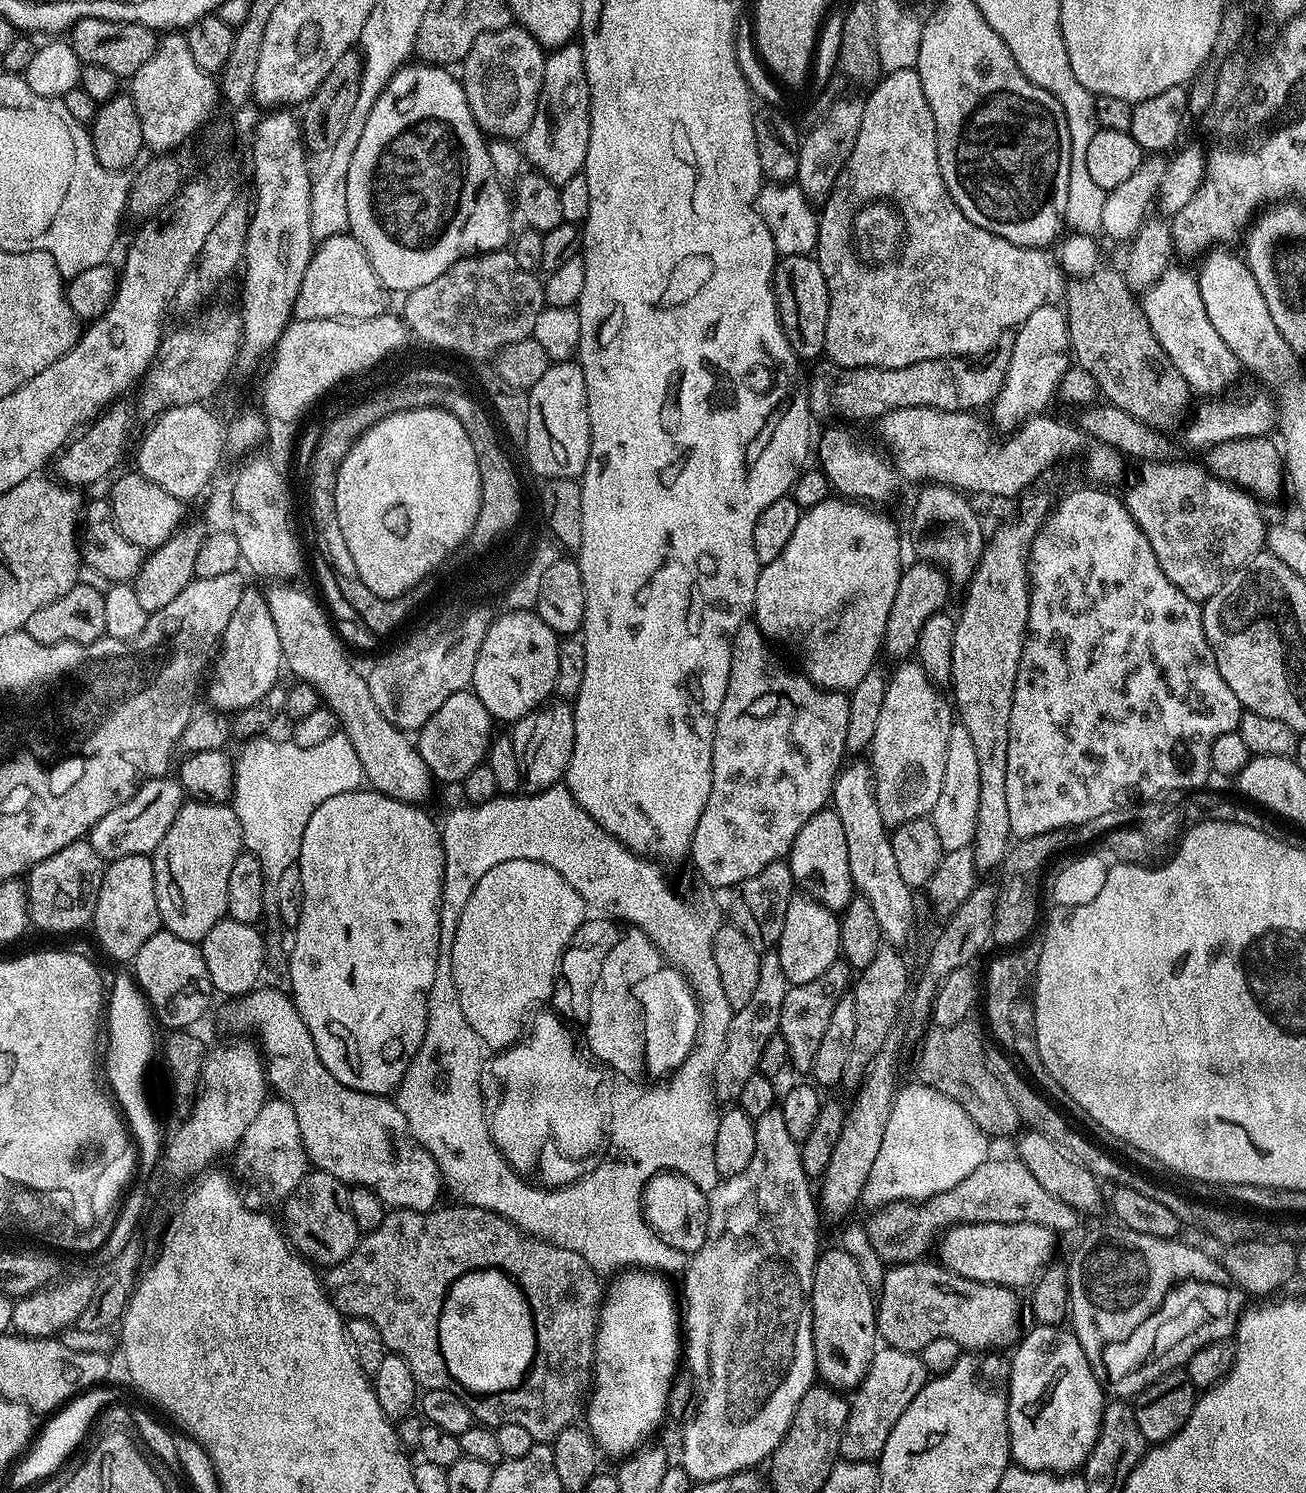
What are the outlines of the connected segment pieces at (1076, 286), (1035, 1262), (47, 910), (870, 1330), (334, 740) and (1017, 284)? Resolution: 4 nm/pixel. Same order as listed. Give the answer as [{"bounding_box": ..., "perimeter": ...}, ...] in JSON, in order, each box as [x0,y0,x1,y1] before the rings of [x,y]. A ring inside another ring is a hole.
[{"bounding_box":[1059,234,1190,429],"perimeter":[[[1068,234],[1059,241],[1060,268],[1066,275],[1072,276],[1068,284],[1068,343],[1075,363],[1094,378],[1099,395],[1109,405],[1120,407],[1136,419],[1156,429],[1167,429],[1167,424],[1176,424],[1180,415],[1188,408],[1190,389],[1186,378],[1178,374],[1178,366],[1170,362],[1166,350],[1154,338],[1154,330],[1150,330],[1150,322],[1146,318],[1137,293],[1124,280],[1124,273],[1119,267],[1111,268],[1104,261],[1096,236]]]},{"bounding_box":[939,1224,1057,1290],"perimeter":[[[958,1224],[943,1233],[940,1244],[939,1263],[956,1274],[974,1278],[976,1282],[1001,1284],[1013,1290],[1027,1289],[1039,1277],[1053,1259],[1057,1233],[1042,1224]]]},{"bounding_box":[27,839,105,932],"perimeter":[[[87,839],[50,854],[27,873],[28,919],[31,927],[44,932],[76,932],[88,928],[96,909],[100,879],[104,877],[105,861]]]},{"bounding_box":[812,1246,878,1390],"perimeter":[[[833,1246],[833,1248],[825,1247],[823,1251],[816,1257],[816,1269],[812,1275],[812,1341],[814,1342],[814,1354],[816,1355],[816,1370],[819,1379],[823,1383],[837,1389],[849,1390],[855,1389],[864,1381],[864,1375],[868,1372],[868,1367],[872,1361],[873,1354],[876,1353],[878,1347],[878,1333],[876,1331],[876,1300],[874,1299],[873,1289],[866,1286],[866,1282],[862,1282],[862,1270],[858,1270],[858,1262],[842,1247]]]},{"bounding_box":[234,734,362,886],"perimeter":[[[337,734],[326,738],[326,742],[318,742],[318,746],[300,748],[297,744],[285,742],[275,744],[269,738],[257,738],[243,745],[244,753],[235,761],[236,786],[234,789],[234,807],[240,823],[242,844],[247,851],[258,858],[262,866],[265,885],[275,886],[283,871],[295,865],[300,859],[302,834],[306,830],[306,822],[310,822],[310,814],[326,798],[334,798],[334,794],[355,792],[361,787],[362,773],[358,754],[354,754],[354,746],[350,746],[347,736]]]},{"bounding_box":[814,67,1052,368],"perimeter":[[[915,67],[889,71],[872,90],[868,100],[863,101],[862,130],[858,130],[858,142],[854,142],[854,150],[842,174],[834,182],[832,193],[818,212],[820,229],[814,258],[820,263],[828,287],[828,317],[824,343],[827,359],[841,368],[901,368],[914,362],[943,356],[982,356],[993,351],[996,345],[1001,343],[1003,336],[1000,335],[1007,328],[1019,328],[1023,320],[1030,318],[1030,314],[1034,314],[1034,310],[1038,310],[1049,299],[1048,291],[1052,288],[1052,268],[1048,265],[1047,256],[1049,253],[1038,248],[1020,248],[1014,242],[1006,242],[1006,238],[995,236],[990,230],[982,230],[982,226],[974,226],[974,222],[970,222],[970,218],[966,218],[966,214],[958,210],[954,198],[950,198],[942,182],[938,166],[934,114],[926,102],[926,94],[922,90],[920,76],[916,73]]]}]

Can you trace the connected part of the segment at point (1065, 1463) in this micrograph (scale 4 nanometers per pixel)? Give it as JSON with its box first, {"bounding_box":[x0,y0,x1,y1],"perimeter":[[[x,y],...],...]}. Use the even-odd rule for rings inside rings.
{"bounding_box":[1008,1326,1106,1474],"perimeter":[[[1036,1326],[1033,1329],[1033,1332],[1023,1333],[1022,1339],[1015,1345],[1016,1353],[1010,1356],[1008,1374],[1010,1456],[1019,1467],[1031,1472],[1072,1474],[1083,1469],[1090,1450],[1094,1450],[1094,1442],[1100,1433],[1106,1393],[1101,1388],[1075,1332],[1064,1326]]]}

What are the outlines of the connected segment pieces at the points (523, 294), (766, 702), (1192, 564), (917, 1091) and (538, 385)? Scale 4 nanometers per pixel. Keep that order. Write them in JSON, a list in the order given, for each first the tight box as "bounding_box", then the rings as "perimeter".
[{"bounding_box":[402,250,546,355],"perimeter":[[[508,250],[463,256],[442,274],[438,274],[434,282],[418,286],[413,292],[407,293],[403,300],[402,319],[413,327],[415,333],[428,340],[435,340],[436,344],[458,348],[473,355],[497,353],[504,347],[504,340],[513,340],[524,333],[532,334],[538,314],[546,307],[541,277],[536,272],[522,270]]]},{"bounding_box":[690,622,850,890],"perimeter":[[[745,622],[737,631],[736,635],[732,637],[732,661],[730,662],[730,682],[726,686],[726,698],[722,698],[722,706],[716,714],[716,729],[712,735],[712,785],[710,786],[710,798],[706,798],[706,806],[702,810],[702,818],[698,818],[698,826],[694,830],[694,838],[692,839],[692,846],[690,849],[690,861],[696,867],[696,872],[709,884],[712,890],[717,888],[729,888],[731,884],[742,882],[746,878],[750,878],[754,874],[758,874],[758,870],[762,870],[766,866],[770,866],[770,862],[775,860],[784,860],[788,853],[792,851],[792,843],[798,834],[798,830],[802,830],[802,826],[806,826],[806,822],[815,812],[825,811],[826,805],[829,803],[832,794],[832,785],[836,782],[836,777],[841,771],[842,763],[840,759],[846,756],[844,751],[844,743],[846,742],[846,722],[850,722],[850,706],[848,705],[848,697],[840,690],[825,690],[819,684],[815,684],[813,680],[809,680],[807,676],[801,674],[799,671],[791,672],[774,653],[771,652],[769,641],[760,633],[760,629],[756,627],[755,623]]]},{"bounding_box":[1122,463,1266,602],"perimeter":[[[1145,463],[1136,485],[1128,493],[1123,493],[1122,499],[1142,534],[1146,534],[1154,550],[1154,558],[1158,558],[1158,566],[1166,578],[1170,578],[1170,582],[1174,582],[1174,586],[1178,586],[1178,590],[1191,600],[1203,602],[1215,594],[1230,573],[1261,555],[1266,544],[1266,519],[1260,513],[1257,497],[1251,492],[1214,478],[1199,463],[1182,463]]]},{"bounding_box":[859,1082,989,1210],"perimeter":[[[911,1082],[897,1091],[890,1110],[890,1122],[886,1122],[886,1134],[882,1134],[882,1146],[878,1149],[878,1158],[874,1158],[874,1166],[870,1166],[870,1178],[866,1178],[866,1186],[860,1192],[859,1203],[865,1204],[868,1210],[875,1210],[893,1200],[922,1202],[929,1196],[950,1190],[966,1178],[966,1174],[974,1171],[983,1160],[989,1159],[989,1137],[982,1129],[954,1102],[954,1098],[946,1098],[936,1088],[919,1082]]]},{"bounding_box":[523,359,592,480],"perimeter":[[[575,359],[549,363],[546,374],[542,374],[542,378],[538,378],[538,382],[534,382],[534,386],[529,388],[528,394],[528,425],[526,426],[525,446],[523,451],[526,453],[526,459],[528,458],[529,466],[540,475],[540,478],[547,478],[550,480],[571,480],[573,478],[583,477],[584,467],[588,465],[588,451],[590,450],[590,434],[592,433],[592,427],[588,421],[588,395],[586,394],[586,382],[584,381],[584,375],[582,374],[579,363],[577,363]]]}]

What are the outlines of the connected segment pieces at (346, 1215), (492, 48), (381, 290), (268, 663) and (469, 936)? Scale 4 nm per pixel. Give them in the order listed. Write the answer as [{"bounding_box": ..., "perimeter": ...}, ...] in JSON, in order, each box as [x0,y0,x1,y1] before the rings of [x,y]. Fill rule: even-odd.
[{"bounding_box":[282,1170,358,1265],"perimeter":[[[319,1170],[309,1171],[300,1179],[288,1199],[283,1201],[282,1208],[282,1231],[289,1245],[317,1265],[340,1264],[358,1243],[358,1229],[348,1205],[348,1188],[330,1174]]]},{"bounding_box":[462,26,545,142],"perimeter":[[[519,26],[490,30],[474,38],[474,46],[462,61],[462,83],[466,102],[481,132],[513,142],[528,133],[540,97],[545,59],[545,49]]]},{"bounding_box":[293,234,390,319],"perimeter":[[[345,234],[319,241],[310,266],[306,266],[306,278],[302,278],[293,311],[300,312],[302,319],[306,316],[335,315],[335,311],[374,318],[389,307],[388,299],[390,293],[378,278],[370,258],[352,235]]]},{"bounding_box":[206,586,282,714],"perimeter":[[[252,586],[245,587],[238,606],[226,622],[226,630],[218,645],[218,655],[206,680],[208,700],[213,704],[209,705],[221,713],[234,714],[246,706],[261,703],[268,691],[277,687],[280,668],[282,672],[278,630],[274,630],[274,618],[270,618],[270,606],[265,593],[260,593]]]},{"bounding_box":[451,859,585,1046],"perimeter":[[[508,859],[491,867],[475,884],[455,930],[451,950],[452,978],[458,990],[460,1012],[481,1043],[493,1046],[515,1036],[520,1010],[528,1000],[545,996],[553,963],[566,939],[579,924],[585,900],[572,892],[566,878],[545,863],[532,859]]]}]

